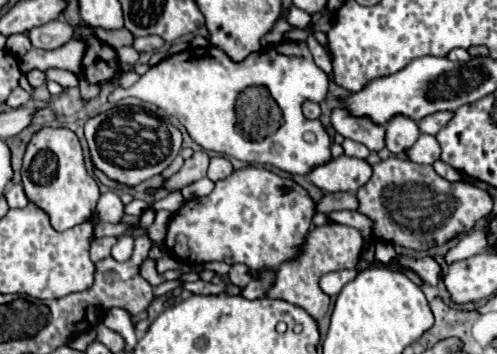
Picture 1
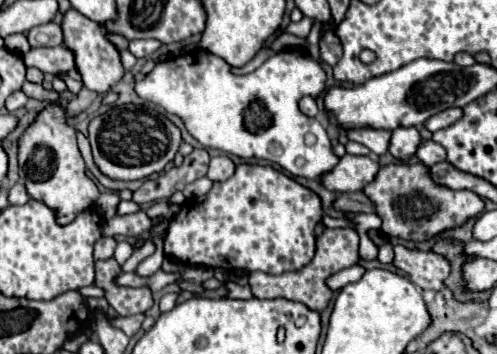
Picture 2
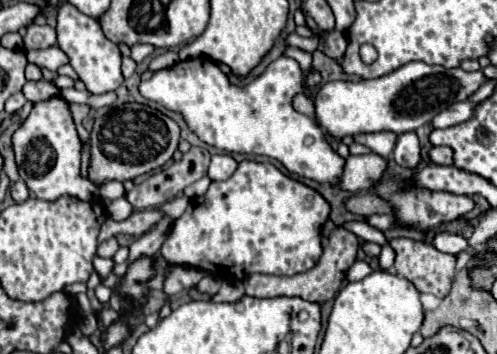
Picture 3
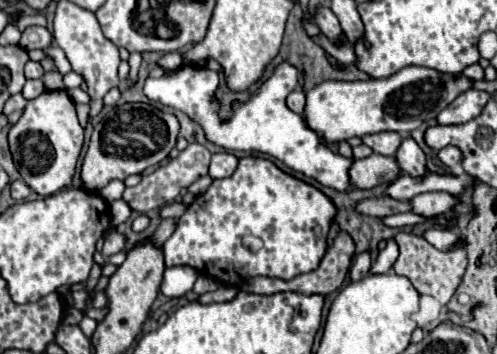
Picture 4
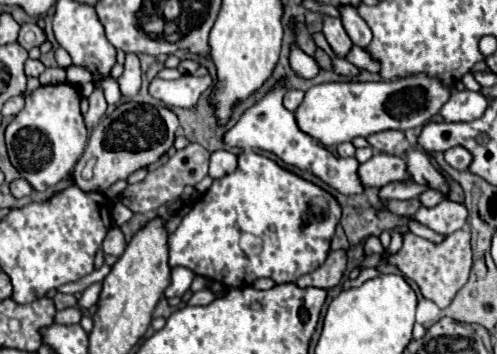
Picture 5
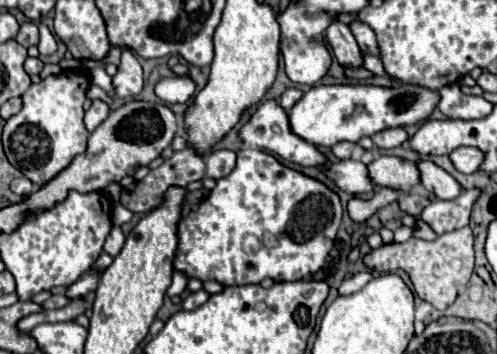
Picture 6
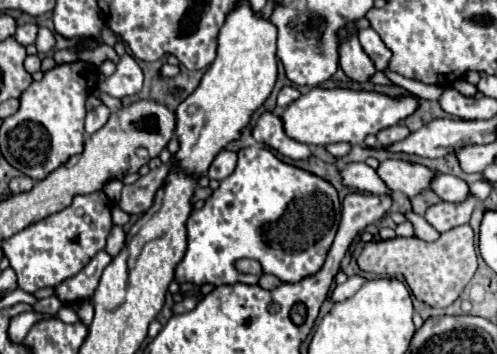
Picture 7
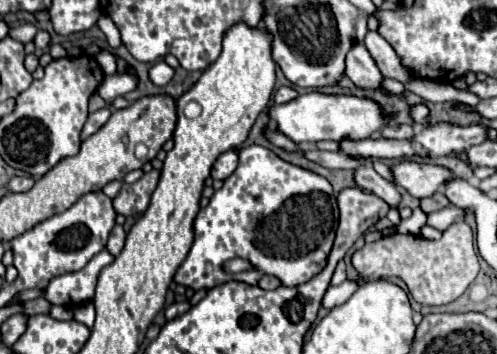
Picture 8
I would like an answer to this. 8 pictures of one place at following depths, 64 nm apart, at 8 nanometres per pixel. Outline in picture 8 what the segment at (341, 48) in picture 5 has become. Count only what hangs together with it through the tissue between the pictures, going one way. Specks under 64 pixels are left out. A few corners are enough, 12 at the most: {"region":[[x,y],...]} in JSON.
{"region":[[360,42],[346,54],[346,76],[358,88],[380,88],[382,74]]}

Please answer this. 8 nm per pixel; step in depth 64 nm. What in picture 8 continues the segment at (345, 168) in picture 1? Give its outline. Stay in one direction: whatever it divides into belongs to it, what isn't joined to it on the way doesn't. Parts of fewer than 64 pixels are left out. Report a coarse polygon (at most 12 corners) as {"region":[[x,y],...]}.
{"region":[[412,160],[390,166],[394,186],[432,196],[452,178],[442,166]]}

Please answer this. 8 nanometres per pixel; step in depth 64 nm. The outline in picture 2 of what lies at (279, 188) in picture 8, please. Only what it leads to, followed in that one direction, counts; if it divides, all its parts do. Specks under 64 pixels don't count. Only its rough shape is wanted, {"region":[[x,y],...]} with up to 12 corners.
{"region":[[240,164],[170,220],[164,254],[266,274],[302,268],[322,204]]}

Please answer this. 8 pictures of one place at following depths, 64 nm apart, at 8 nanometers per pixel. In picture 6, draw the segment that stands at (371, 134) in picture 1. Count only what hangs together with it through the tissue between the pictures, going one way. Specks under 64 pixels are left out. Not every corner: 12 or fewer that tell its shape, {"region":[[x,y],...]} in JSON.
{"region":[[388,128],[372,136],[376,148],[396,148],[408,140],[404,128]]}

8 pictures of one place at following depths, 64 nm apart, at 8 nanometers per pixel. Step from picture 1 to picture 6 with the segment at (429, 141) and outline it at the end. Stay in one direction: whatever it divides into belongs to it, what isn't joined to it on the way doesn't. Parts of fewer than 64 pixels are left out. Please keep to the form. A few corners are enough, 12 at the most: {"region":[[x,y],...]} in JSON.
{"region":[[460,146],[450,160],[464,174],[478,172],[480,150]]}

